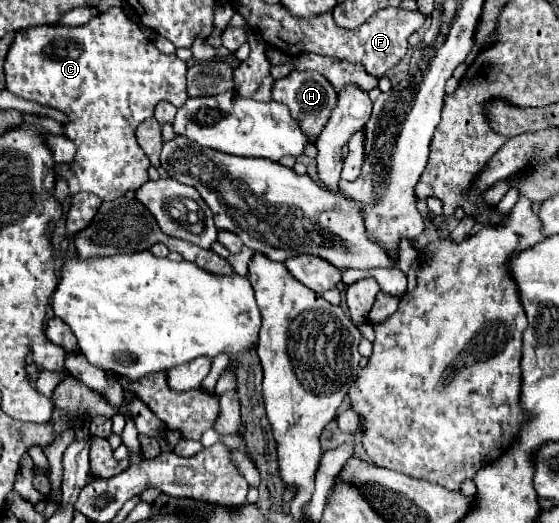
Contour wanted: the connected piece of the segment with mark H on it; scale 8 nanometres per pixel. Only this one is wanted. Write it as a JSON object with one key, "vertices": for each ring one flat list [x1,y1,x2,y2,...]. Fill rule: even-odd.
{"vertices":[[292,70,286,78,276,80,274,90,272,90,272,100,286,104,290,108,290,116,300,124,300,128,308,136,308,140,314,142,328,122,330,112,334,110,334,106,338,102,338,94,334,92,332,84,320,72]]}

